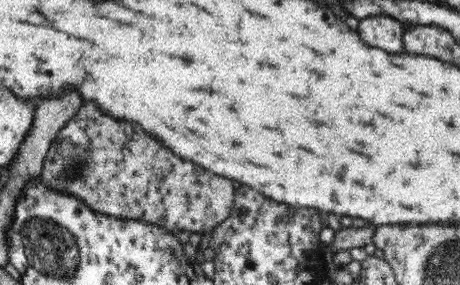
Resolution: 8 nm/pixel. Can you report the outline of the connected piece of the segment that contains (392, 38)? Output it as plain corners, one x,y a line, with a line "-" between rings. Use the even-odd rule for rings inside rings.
369,16
360,20
357,32
366,44
384,51
406,53
403,35
408,26
391,16

